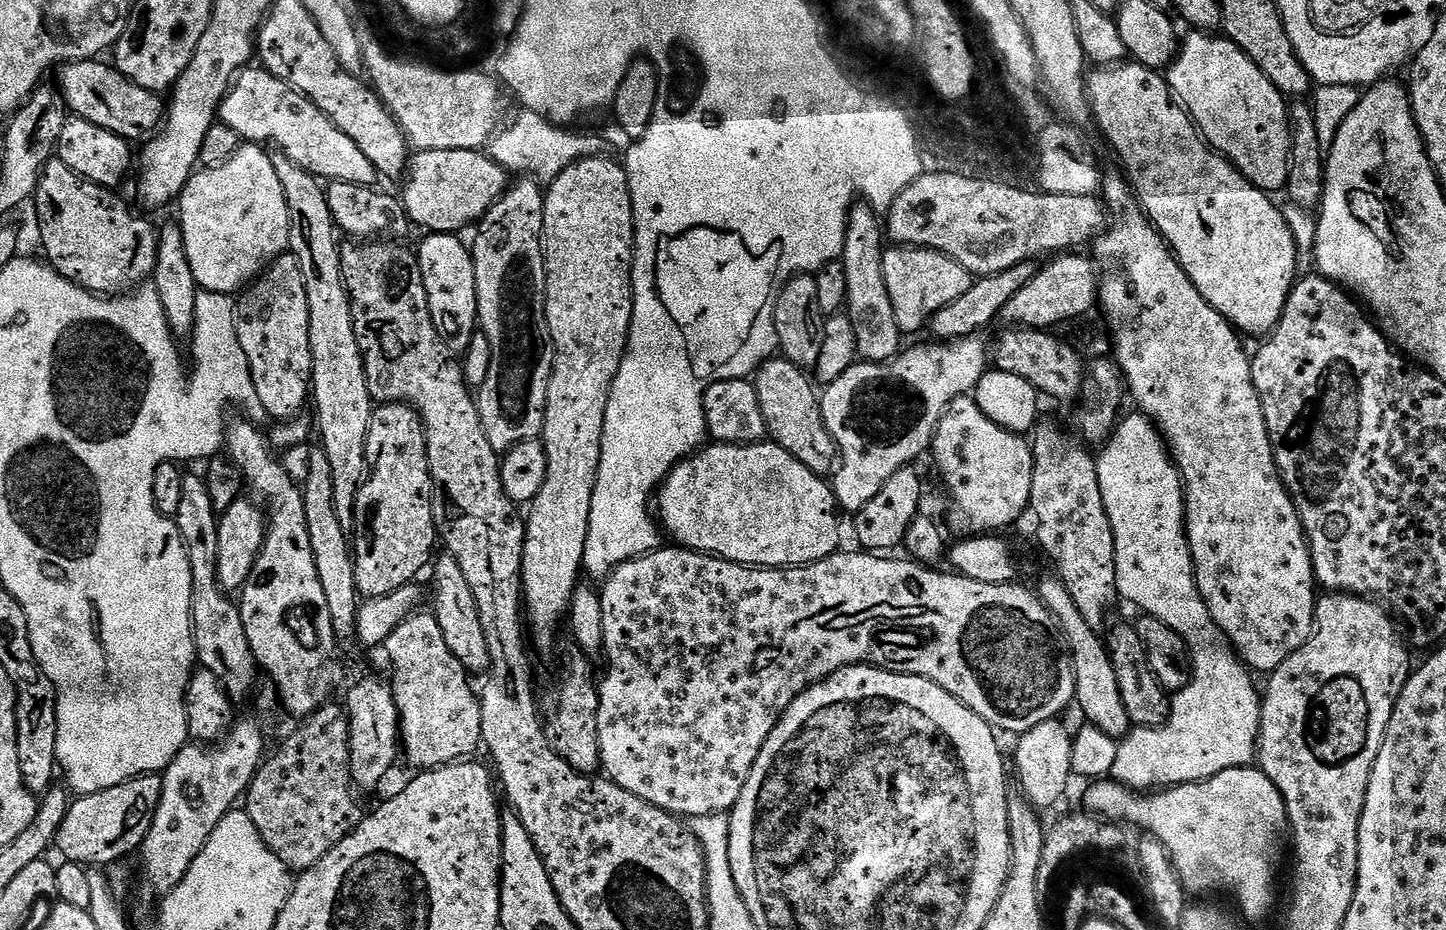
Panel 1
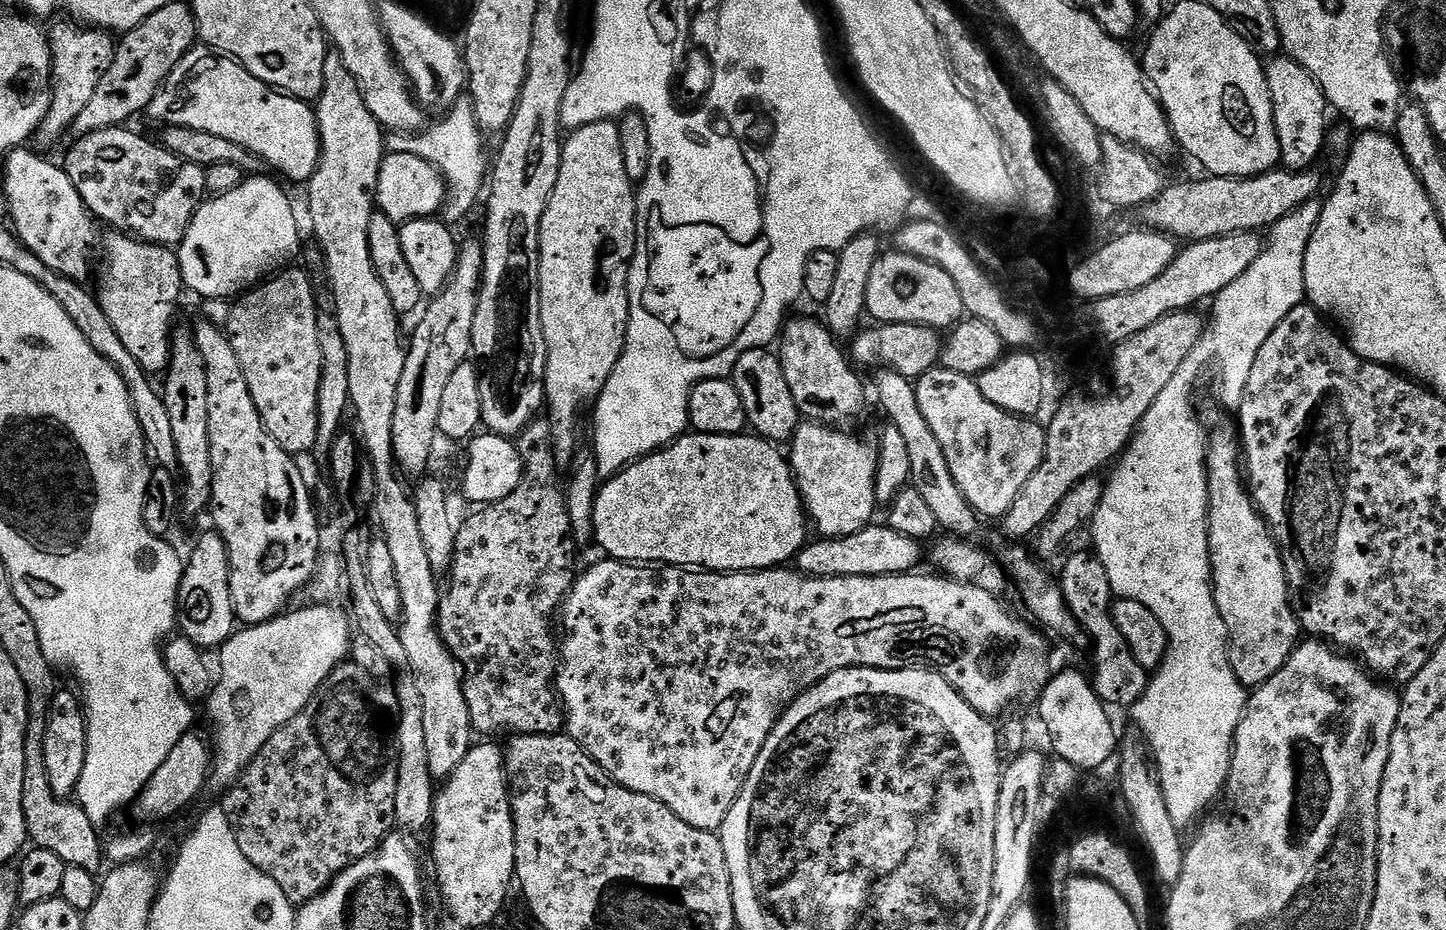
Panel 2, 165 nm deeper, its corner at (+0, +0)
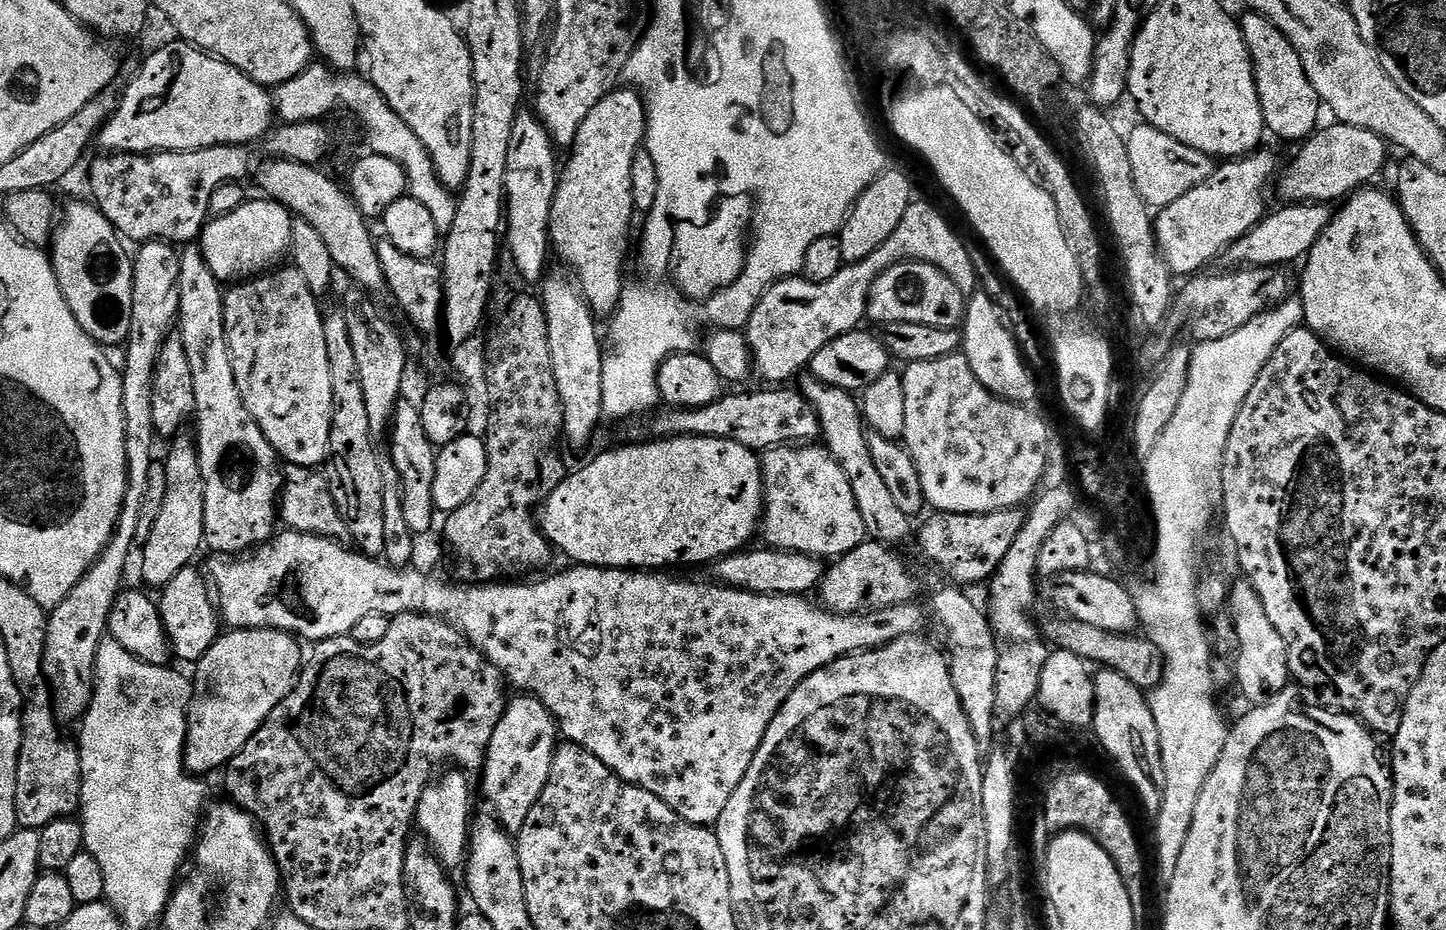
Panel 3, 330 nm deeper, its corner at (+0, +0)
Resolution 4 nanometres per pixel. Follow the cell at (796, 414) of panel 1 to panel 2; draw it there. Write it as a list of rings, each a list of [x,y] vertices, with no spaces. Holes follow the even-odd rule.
[[[768,348],[750,350],[742,354],[742,358],[738,358],[736,369],[732,371],[730,379],[742,398],[742,406],[748,415],[751,431],[765,440],[791,441],[802,423],[802,417],[794,402],[794,394],[786,384],[786,374],[782,374],[779,355]]]

